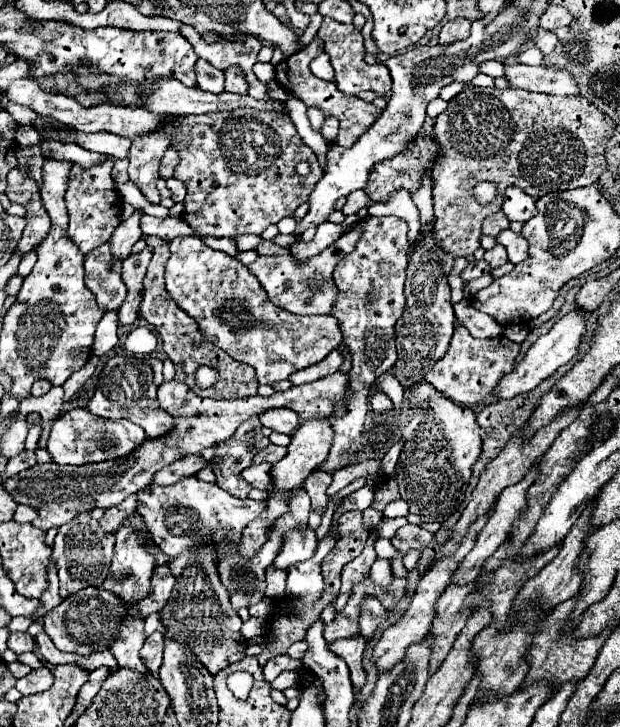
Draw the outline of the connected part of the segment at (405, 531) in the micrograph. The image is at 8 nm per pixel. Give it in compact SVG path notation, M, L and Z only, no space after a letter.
M405 525L397 531L397 535L391 539L393 547L401 553L407 553L411 549L423 551L433 541L433 533L423 531L419 525Z

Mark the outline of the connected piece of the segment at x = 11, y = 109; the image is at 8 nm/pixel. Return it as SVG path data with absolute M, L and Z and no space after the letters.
M9 102L6 111L13 117L14 121L21 126L31 126L37 117L31 108L17 103Z

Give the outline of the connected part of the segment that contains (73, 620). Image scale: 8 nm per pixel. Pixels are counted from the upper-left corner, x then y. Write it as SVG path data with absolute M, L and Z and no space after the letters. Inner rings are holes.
M87 587L63 599L61 605L49 611L43 621L45 621L45 633L51 637L53 645L59 651L91 655L95 651L109 649L109 645L115 641L119 623L123 621L123 603L109 591Z

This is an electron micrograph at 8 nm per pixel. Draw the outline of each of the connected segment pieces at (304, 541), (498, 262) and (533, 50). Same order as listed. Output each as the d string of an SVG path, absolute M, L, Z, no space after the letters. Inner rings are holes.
M309 525L285 531L281 551L277 553L273 565L279 569L287 569L291 563L309 559L315 553L315 547L317 547L317 537Z
M495 245L493 249L485 251L485 261L491 265L491 267L501 267L507 263L507 253L505 253L505 247L503 245Z
M529 47L529 49L521 51L517 57L519 57L521 63L527 63L527 65L541 65L543 53L541 53L537 47Z

